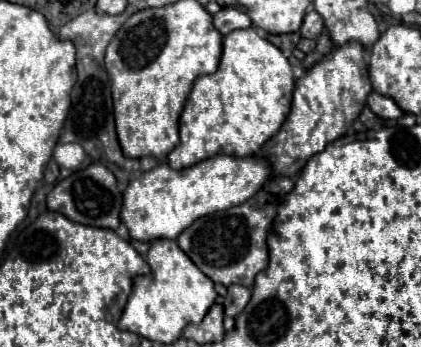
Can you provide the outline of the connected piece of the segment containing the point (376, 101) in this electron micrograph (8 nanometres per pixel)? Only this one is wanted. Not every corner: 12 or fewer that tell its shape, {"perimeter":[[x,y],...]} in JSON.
{"perimeter":[[371,93],[371,111],[381,119],[399,119],[403,111],[391,97]]}

